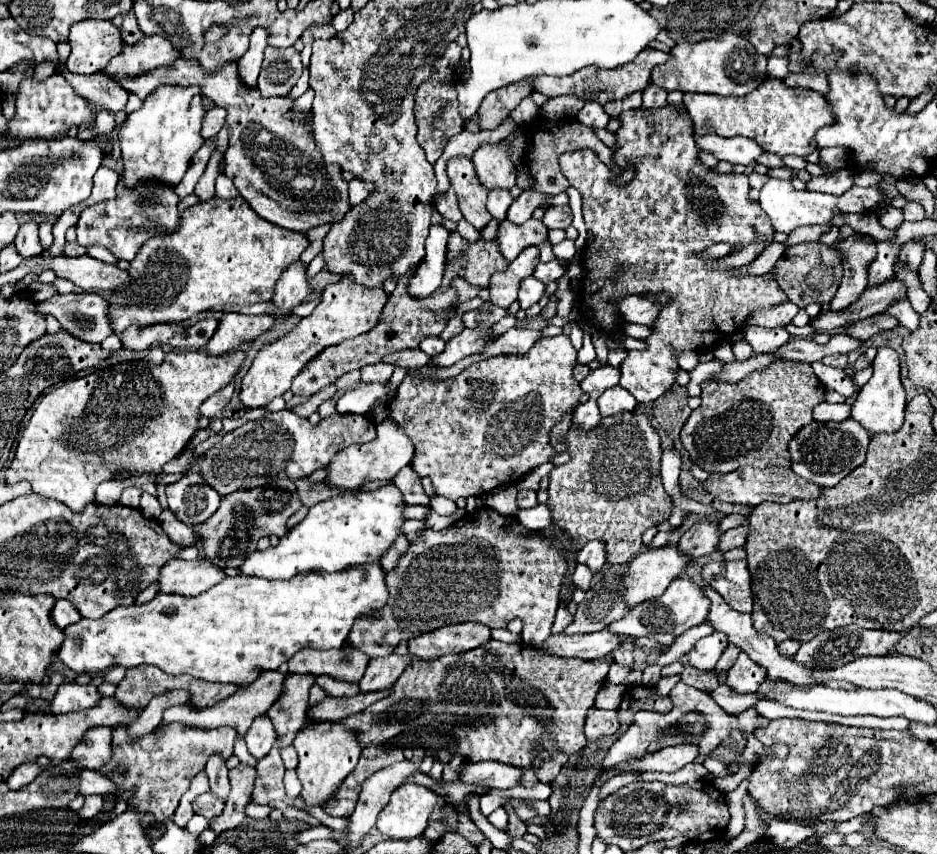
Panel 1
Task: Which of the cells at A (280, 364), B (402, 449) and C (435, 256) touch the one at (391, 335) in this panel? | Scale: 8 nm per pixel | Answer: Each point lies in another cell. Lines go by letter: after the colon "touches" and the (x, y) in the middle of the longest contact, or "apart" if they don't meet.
A: touches (341, 341)
B: apart
C: touches (409, 284)

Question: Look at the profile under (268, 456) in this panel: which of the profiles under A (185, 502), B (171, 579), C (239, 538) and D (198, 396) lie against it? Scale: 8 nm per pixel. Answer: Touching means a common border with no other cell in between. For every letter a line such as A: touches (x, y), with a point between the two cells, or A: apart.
A: touches (205, 482)
B: apart
C: touches (242, 488)
D: apart

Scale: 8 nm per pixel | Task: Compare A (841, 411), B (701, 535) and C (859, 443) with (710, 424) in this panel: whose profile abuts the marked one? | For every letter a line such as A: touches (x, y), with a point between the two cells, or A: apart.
A: touches (814, 407)
B: apart
C: touches (789, 442)

